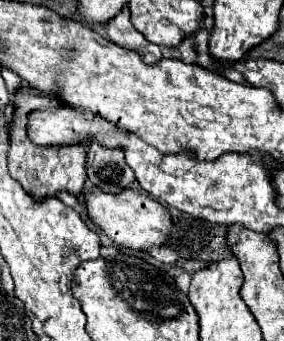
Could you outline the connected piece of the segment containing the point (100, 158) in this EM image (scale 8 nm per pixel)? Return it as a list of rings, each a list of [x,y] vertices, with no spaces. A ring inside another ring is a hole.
[[[95,118],[91,126],[93,142],[87,152],[87,178],[91,184],[101,186],[105,192],[121,192],[123,188],[129,188],[135,182],[133,170],[127,166],[123,150],[121,148],[105,148],[97,142],[99,132],[111,132],[117,130],[115,124],[111,124],[105,118]]]

